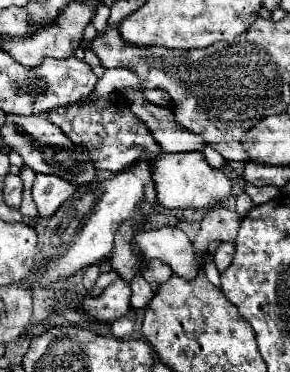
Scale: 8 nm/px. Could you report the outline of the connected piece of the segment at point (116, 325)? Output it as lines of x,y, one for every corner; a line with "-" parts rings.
123,316
123,318
119,318
119,320
115,320
115,322
111,324
111,330
113,330
113,334
115,334
117,338
129,336
129,334
133,332
133,328
135,328
135,322
133,322
133,318
129,318
129,316

